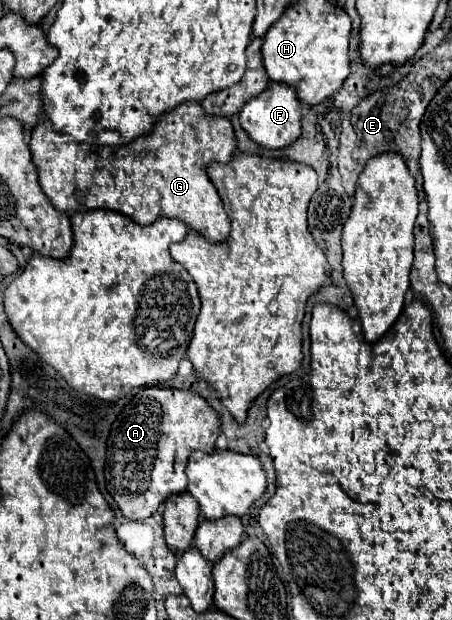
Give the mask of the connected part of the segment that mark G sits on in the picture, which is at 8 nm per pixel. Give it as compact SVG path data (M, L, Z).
M185 101L177 105L175 109L163 113L153 131L147 135L137 137L129 145L121 147L109 147L109 145L89 145L89 143L77 143L71 141L67 135L57 133L47 115L39 117L39 123L35 125L29 141L33 161L39 169L39 185L51 199L51 203L61 209L63 213L73 211L91 211L91 209L111 209L117 213L123 213L131 217L137 223L149 225L157 217L167 215L181 219L185 225L189 225L193 231L201 231L209 241L223 241L225 235L229 235L229 217L223 209L221 197L215 189L215 185L209 181L205 173L207 163L227 163L235 151L235 135L229 117L223 115L209 115L197 101Z

